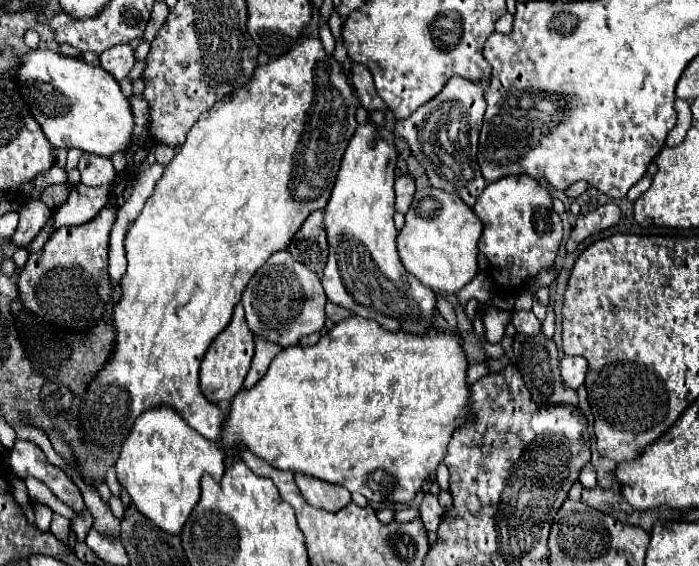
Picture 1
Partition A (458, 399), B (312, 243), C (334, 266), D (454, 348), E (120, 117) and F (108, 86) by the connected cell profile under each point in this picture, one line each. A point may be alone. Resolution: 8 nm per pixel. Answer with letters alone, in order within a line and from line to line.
A D
B
C
E F

